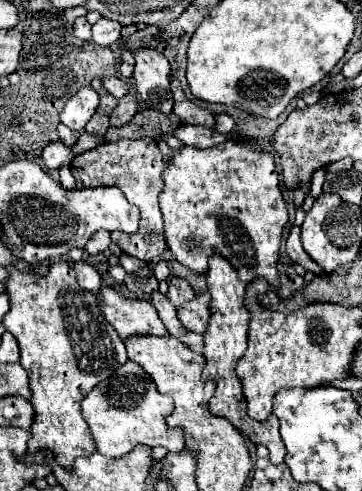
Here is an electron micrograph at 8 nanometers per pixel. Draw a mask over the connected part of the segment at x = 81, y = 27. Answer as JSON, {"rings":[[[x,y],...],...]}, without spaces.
{"rings":[[[76,18],[74,36],[80,38],[80,40],[90,40],[90,24],[88,24],[86,18]]]}

